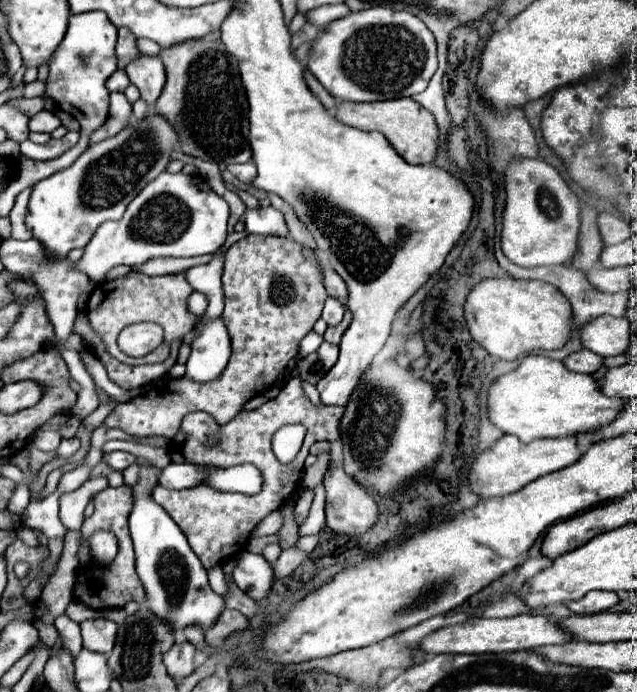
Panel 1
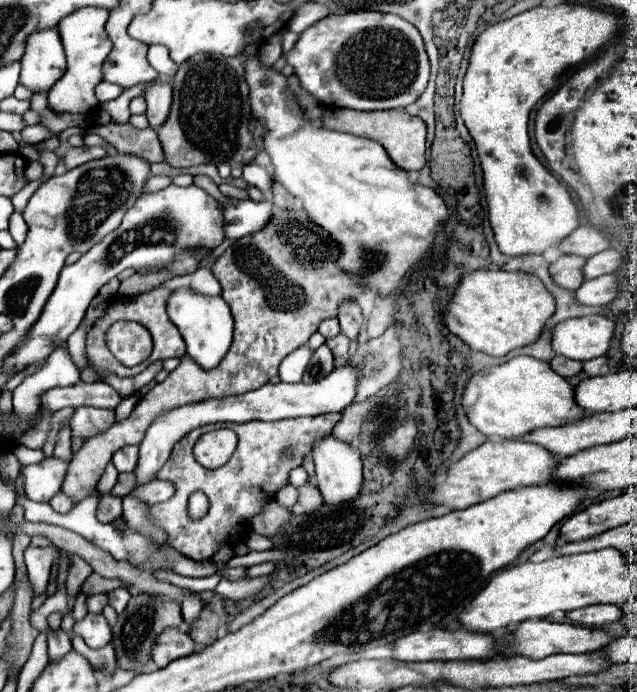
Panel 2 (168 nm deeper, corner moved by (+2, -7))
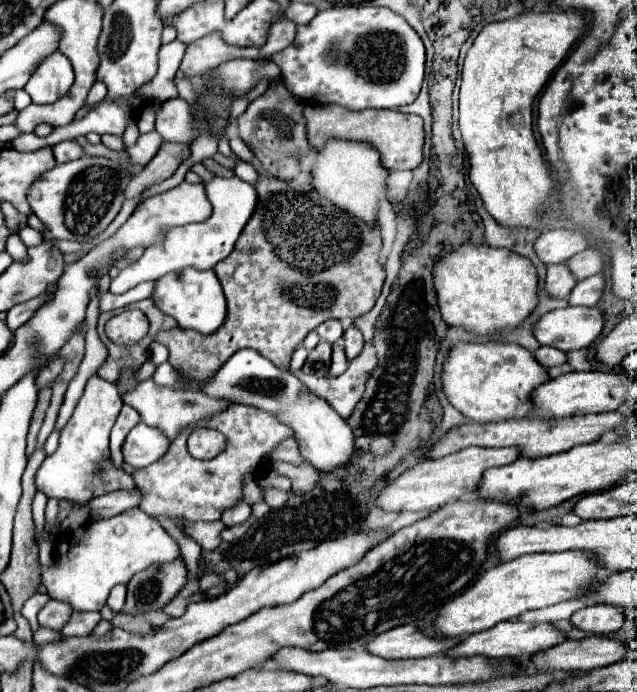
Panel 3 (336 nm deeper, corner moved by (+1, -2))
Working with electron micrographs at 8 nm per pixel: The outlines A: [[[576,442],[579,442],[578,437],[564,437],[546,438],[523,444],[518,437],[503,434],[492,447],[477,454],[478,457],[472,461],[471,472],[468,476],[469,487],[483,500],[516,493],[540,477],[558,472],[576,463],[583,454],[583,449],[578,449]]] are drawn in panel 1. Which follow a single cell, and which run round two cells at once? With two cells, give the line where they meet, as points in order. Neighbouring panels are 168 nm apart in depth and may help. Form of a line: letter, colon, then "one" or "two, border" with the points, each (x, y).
A: one

